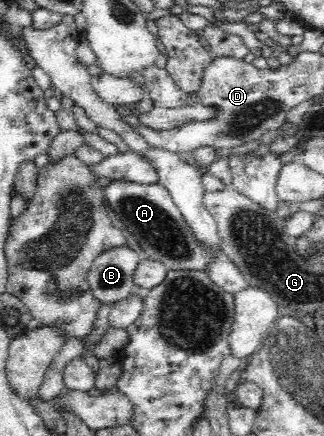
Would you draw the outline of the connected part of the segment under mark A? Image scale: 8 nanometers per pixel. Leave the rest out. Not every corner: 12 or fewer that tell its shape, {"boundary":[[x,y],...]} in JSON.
{"boundary":[[110,180],[106,201],[146,258],[206,271],[196,237],[170,193]]}

